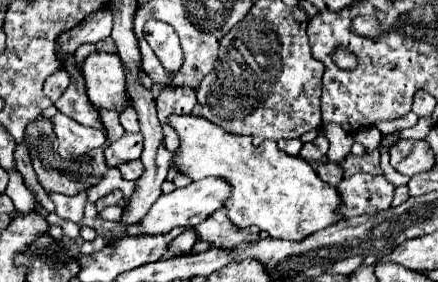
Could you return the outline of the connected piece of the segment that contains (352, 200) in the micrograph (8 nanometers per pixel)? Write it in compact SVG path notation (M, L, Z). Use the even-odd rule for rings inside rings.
M355 174L345 178L337 190L343 196L341 214L361 216L361 214L379 214L387 210L393 202L395 186L385 180L385 176L373 174Z

